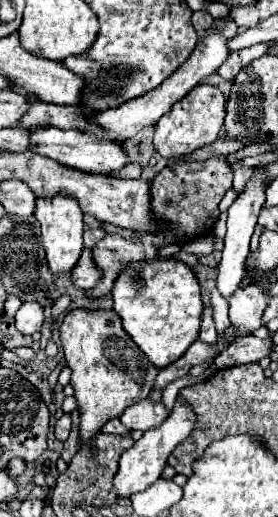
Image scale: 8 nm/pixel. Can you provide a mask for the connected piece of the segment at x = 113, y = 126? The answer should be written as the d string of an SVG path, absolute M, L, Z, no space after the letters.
M211 30L209 34L205 34L195 50L191 52L191 56L187 58L187 62L177 68L165 82L161 82L161 86L157 86L155 90L151 90L149 94L141 96L141 98L133 98L133 102L125 102L125 106L119 106L119 108L113 108L113 110L105 110L101 114L93 114L89 116L89 120L95 120L101 124L101 128L105 132L111 134L111 138L119 140L119 142L125 142L127 138L133 138L133 134L137 134L141 128L149 126L149 124L155 124L177 100L181 100L191 88L195 88L203 78L207 78L209 74L217 72L219 66L227 60L229 56L229 48L227 48L227 42L229 38L225 38L225 34L221 30Z

